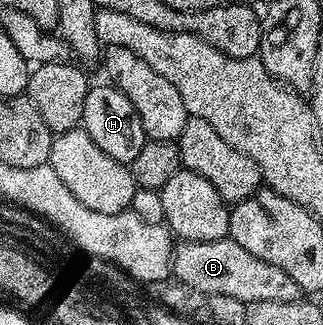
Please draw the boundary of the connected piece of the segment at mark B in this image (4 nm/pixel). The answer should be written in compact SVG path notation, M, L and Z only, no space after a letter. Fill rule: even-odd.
M229 237L220 241L200 241L199 243L179 242L174 249L172 275L175 280L198 289L206 295L236 297L247 305L256 301L284 301L296 303L300 299L300 290L296 281L276 265L252 257L248 249L236 245Z

